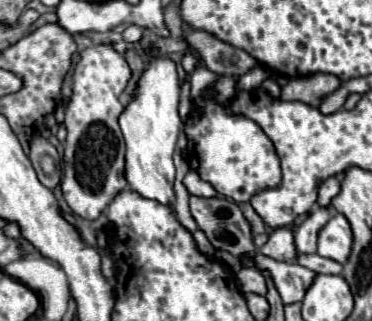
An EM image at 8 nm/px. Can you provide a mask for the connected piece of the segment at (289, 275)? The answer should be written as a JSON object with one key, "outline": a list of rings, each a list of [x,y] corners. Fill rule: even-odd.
{"outline":[[[258,253],[258,257],[254,261],[242,261],[248,267],[260,267],[260,269],[268,269],[272,273],[274,285],[282,297],[284,305],[292,305],[304,299],[310,283],[314,283],[316,273],[298,265],[298,263],[278,263],[270,257],[264,257]]]}

